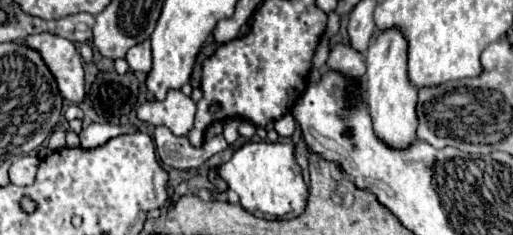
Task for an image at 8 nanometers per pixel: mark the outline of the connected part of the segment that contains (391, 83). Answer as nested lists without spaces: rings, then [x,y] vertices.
[[[400,30],[378,32],[374,42],[366,50],[366,76],[364,76],[364,96],[370,108],[370,118],[374,122],[376,136],[386,142],[390,148],[404,150],[416,142],[416,102],[418,92],[408,82],[406,74],[406,52],[408,44]]]

